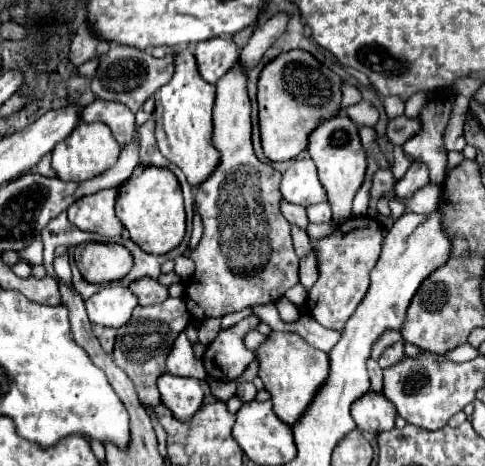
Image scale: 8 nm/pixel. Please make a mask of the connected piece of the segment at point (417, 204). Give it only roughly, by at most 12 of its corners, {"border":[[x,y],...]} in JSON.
{"border":[[427,183],[413,199],[397,199],[413,213],[431,213],[441,185]]}

